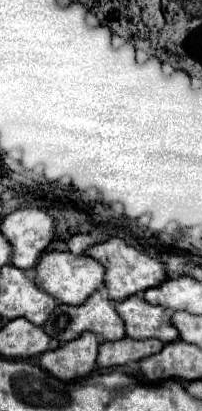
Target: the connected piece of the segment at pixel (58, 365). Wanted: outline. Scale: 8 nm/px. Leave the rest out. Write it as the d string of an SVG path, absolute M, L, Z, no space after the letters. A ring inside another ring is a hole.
M83 333L79 339L59 345L53 351L47 351L39 357L43 369L63 381L87 377L95 369L99 339L93 333Z

